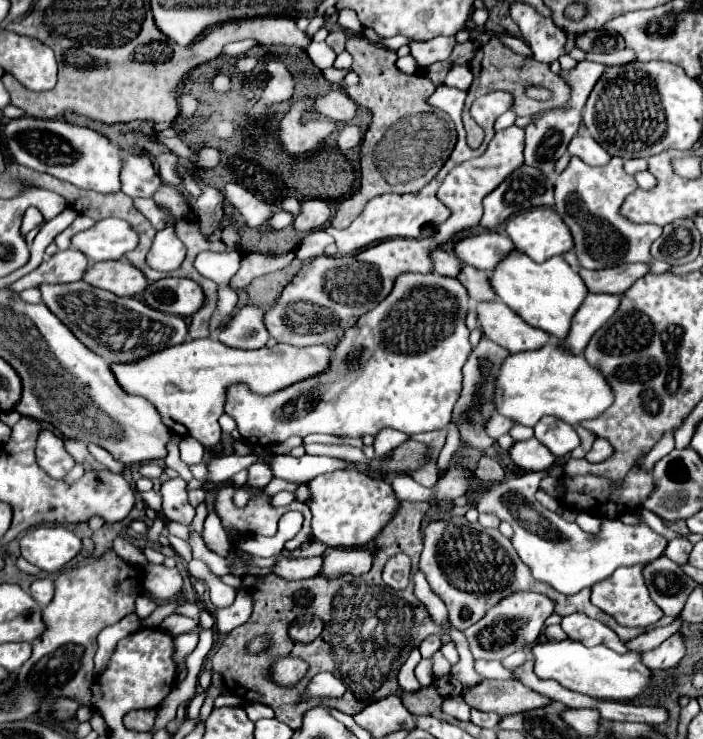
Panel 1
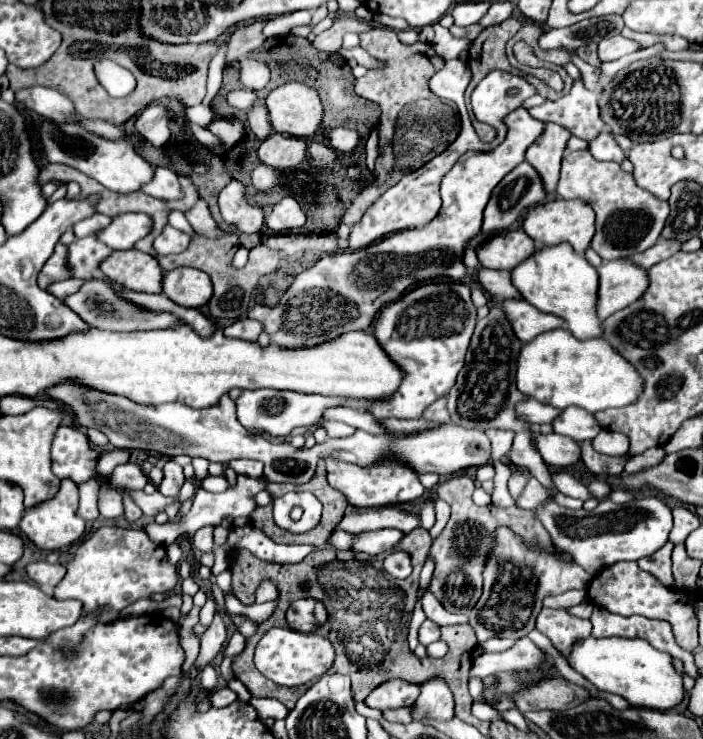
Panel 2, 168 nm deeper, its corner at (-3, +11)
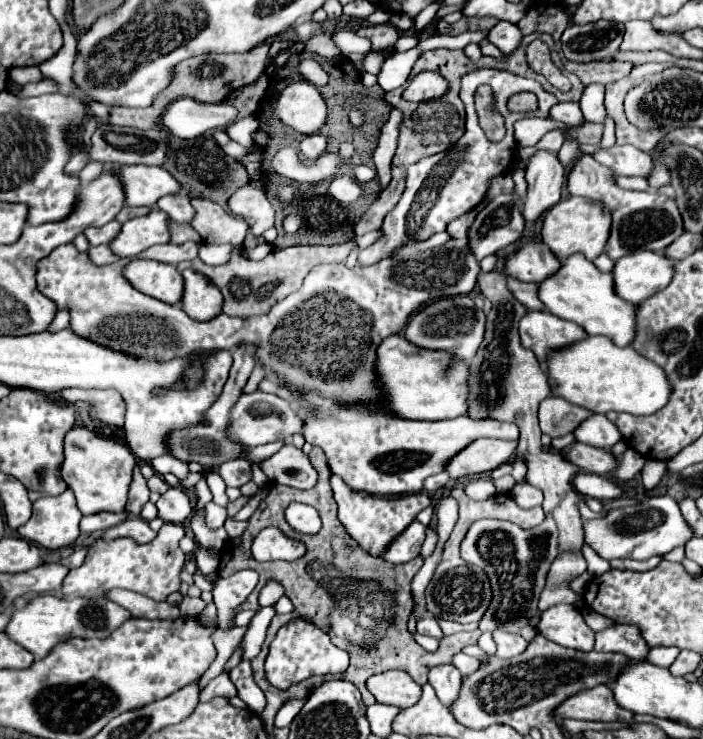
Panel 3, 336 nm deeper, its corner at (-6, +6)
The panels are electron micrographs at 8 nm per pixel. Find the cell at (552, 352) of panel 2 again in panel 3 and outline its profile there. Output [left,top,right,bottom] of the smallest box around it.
[546,337,670,415]

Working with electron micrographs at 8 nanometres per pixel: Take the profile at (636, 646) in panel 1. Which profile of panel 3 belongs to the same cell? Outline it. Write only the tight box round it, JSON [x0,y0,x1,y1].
[594,625,650,661]

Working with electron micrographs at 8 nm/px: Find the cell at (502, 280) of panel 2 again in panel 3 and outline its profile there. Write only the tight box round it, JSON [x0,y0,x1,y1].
[508,279,544,309]

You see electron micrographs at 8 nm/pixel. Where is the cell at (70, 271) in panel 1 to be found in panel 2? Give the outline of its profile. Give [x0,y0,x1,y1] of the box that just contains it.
[69,236,113,280]

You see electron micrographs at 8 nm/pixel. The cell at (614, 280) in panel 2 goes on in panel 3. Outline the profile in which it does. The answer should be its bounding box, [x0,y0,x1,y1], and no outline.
[612,253,672,305]

